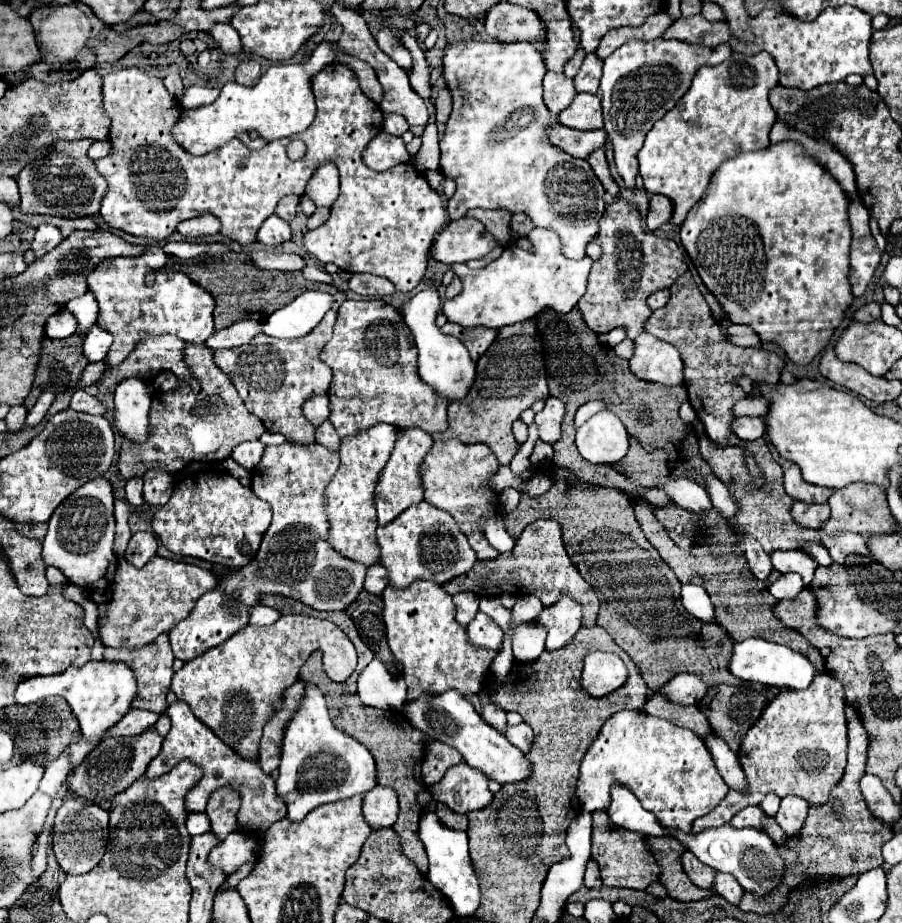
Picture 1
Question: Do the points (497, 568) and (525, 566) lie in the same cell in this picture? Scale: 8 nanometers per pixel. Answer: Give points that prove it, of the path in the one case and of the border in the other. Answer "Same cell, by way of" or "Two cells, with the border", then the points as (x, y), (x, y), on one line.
Same cell, by way of (511, 565)

